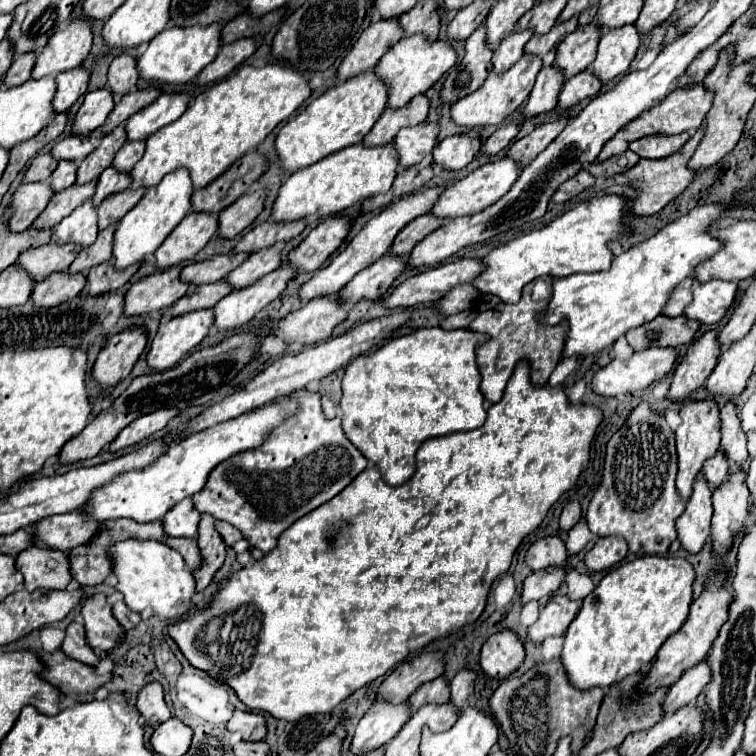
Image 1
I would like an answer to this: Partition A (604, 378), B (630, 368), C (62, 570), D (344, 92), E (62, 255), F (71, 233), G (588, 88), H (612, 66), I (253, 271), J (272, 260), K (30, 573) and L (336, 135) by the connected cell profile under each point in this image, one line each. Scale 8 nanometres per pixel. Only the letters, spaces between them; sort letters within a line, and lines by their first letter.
A B
C K
D L
E
F
G
H
I J

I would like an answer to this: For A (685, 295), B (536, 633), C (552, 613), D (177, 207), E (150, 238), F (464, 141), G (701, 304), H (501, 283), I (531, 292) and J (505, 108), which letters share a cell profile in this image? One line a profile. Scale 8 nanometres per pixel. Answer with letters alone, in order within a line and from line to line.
A
B C
D E
F
G
H
I
J

